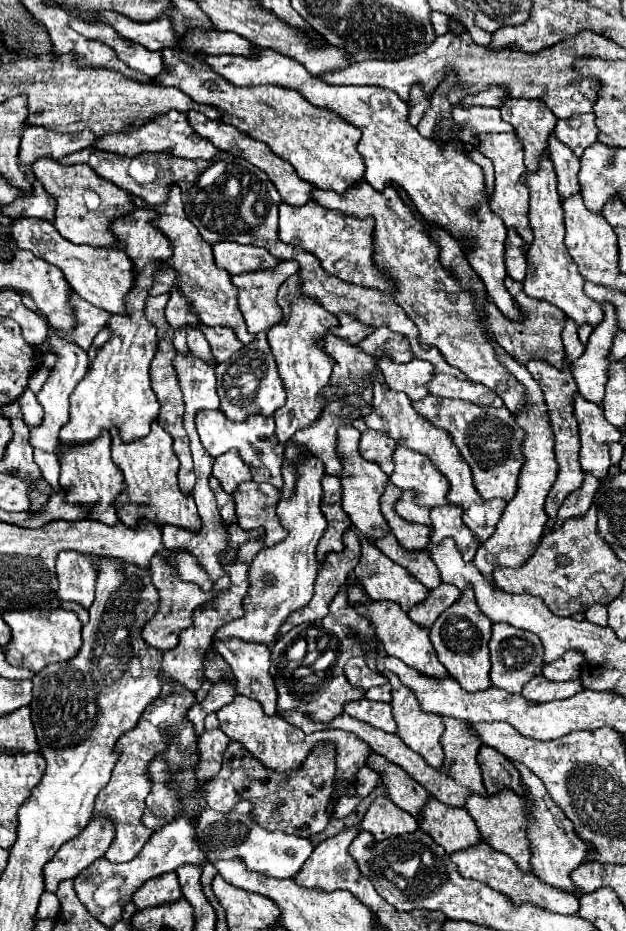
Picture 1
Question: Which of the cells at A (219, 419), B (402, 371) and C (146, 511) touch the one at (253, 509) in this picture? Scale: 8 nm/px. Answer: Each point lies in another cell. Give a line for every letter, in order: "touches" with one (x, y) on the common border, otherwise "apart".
A: touches (265, 483)
B: apart
C: apart

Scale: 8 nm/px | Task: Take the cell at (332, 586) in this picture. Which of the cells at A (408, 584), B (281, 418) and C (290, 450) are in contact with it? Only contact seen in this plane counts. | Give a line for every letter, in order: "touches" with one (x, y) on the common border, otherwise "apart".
A: touches (360, 555)
B: apart
C: touches (302, 606)

